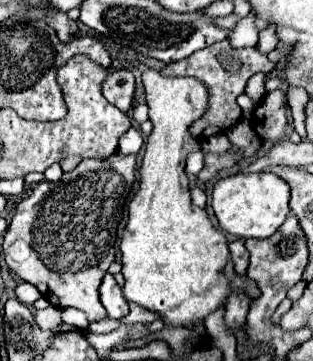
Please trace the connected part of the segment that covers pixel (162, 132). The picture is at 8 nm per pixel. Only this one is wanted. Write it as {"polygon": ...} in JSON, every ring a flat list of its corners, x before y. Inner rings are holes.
{"polygon":[[147,70,143,74,143,84,147,92,149,120,153,122,153,132,147,138,139,192,129,204,129,220,121,240,123,254,123,276,125,276,125,298,151,312,155,312,169,328,189,328,203,322,211,312,219,310,233,292,245,292,233,288,225,274,225,266,231,258,227,248,227,238,223,232,213,228,207,212,191,204,189,178,185,174,185,160,193,150,201,150,201,144,191,136,189,126,199,120,207,110,207,86,197,78,183,76,161,76,157,70]]}

